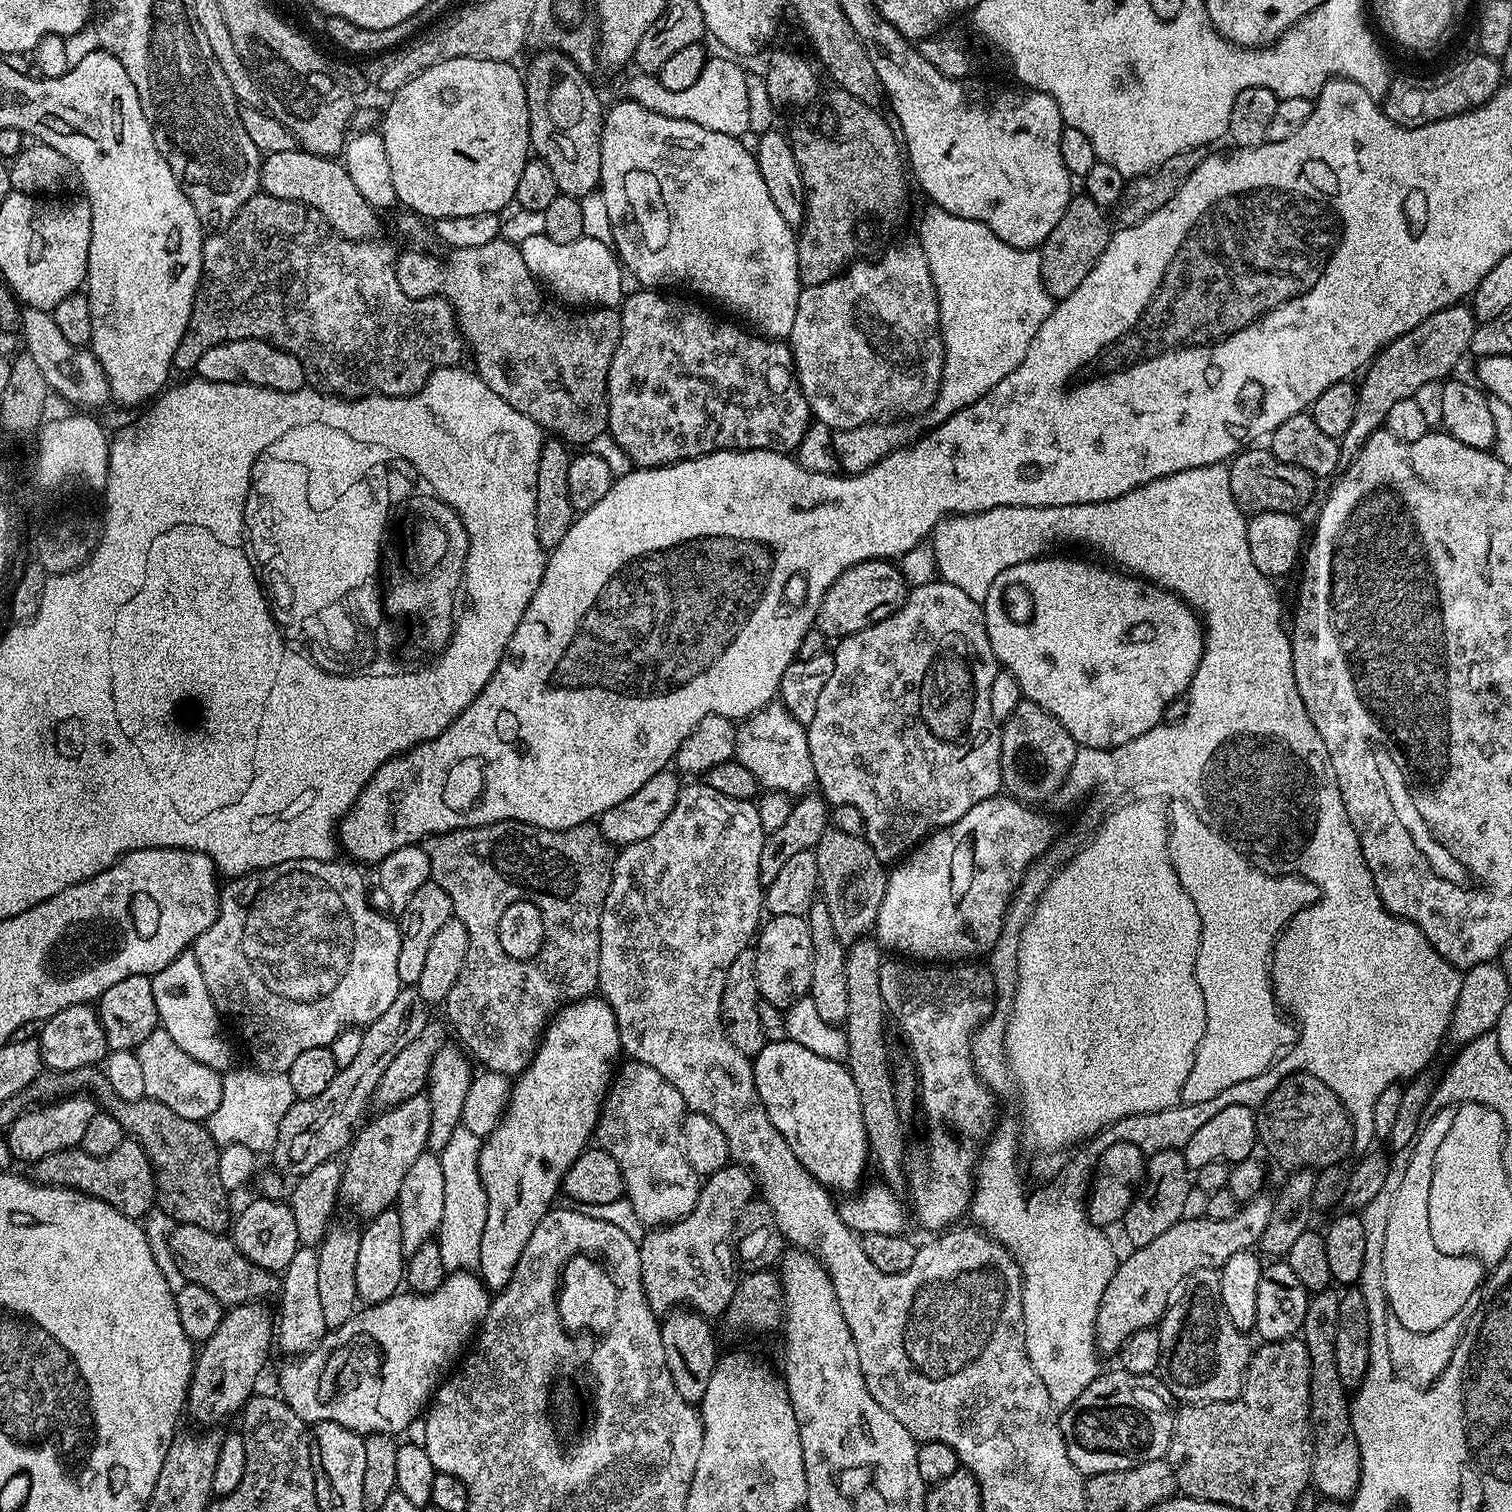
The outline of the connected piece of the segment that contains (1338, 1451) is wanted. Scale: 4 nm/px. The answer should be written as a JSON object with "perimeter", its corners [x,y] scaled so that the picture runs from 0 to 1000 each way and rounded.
{"perimeter":[[[876,853],[870,855],[864,864],[861,886],[866,896],[866,925],[865,938],[868,942],[867,983],[876,992],[894,993],[897,989],[901,975],[901,964],[898,951],[894,942],[892,921],[885,911],[885,901],[882,901],[882,882],[885,880],[886,854]]]}

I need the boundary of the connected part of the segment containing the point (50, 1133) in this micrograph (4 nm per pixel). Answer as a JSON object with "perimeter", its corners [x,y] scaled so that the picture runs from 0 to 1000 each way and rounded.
{"perimeter":[[[46,724],[36,729],[30,729],[28,731],[21,731],[19,734],[14,735],[13,739],[4,747],[4,753],[7,758],[9,768],[21,771],[25,766],[30,766],[30,763],[38,763],[38,761],[52,759],[54,750],[56,749],[60,739],[65,735],[58,724]]]}

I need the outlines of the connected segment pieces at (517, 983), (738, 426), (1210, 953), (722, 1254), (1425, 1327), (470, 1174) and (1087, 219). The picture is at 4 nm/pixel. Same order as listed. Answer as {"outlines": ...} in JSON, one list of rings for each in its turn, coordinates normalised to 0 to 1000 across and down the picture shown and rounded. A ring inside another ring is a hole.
{"outlines":[[[[333,542],[329,545],[319,545],[317,548],[304,548],[302,550],[282,554],[282,563],[284,567],[285,584],[292,586],[292,589],[295,589],[295,591],[298,591],[300,606],[304,608],[306,612],[308,612],[308,618],[311,620],[311,626],[308,628],[308,636],[306,644],[303,644],[303,649],[300,649],[296,661],[292,665],[293,669],[296,669],[297,675],[296,675],[296,677],[298,678],[300,685],[305,688],[304,690],[308,694],[309,698],[315,704],[315,702],[317,703],[317,705],[319,705],[322,708],[341,713],[352,702],[360,685],[360,681],[362,679],[368,667],[374,664],[378,664],[380,661],[387,661],[388,659],[392,658],[396,654],[397,608],[401,597],[401,591],[403,589],[403,583],[405,583],[405,559],[403,558],[401,554],[397,553],[396,547],[392,544],[383,545],[371,550],[364,550],[353,545],[346,545],[342,542]],[[343,595],[353,597],[353,599],[356,599],[356,602],[358,604],[358,610],[360,610],[360,624],[358,626],[356,631],[352,633],[351,635],[340,634],[337,631],[335,631],[335,628],[332,628],[332,623],[329,623],[329,615],[328,614],[329,607],[332,607],[332,602],[335,602],[335,599]]],[[[421,192],[421,193],[415,196],[412,199],[411,203],[409,204],[410,207],[410,223],[407,227],[406,231],[406,237],[403,239],[403,245],[402,245],[402,284],[401,288],[406,290],[406,292],[409,292],[409,295],[411,295],[411,298],[414,298],[414,300],[418,304],[421,310],[441,310],[443,307],[448,307],[452,304],[460,304],[462,302],[468,302],[471,299],[481,299],[482,298],[509,298],[510,299],[517,299],[519,300],[524,300],[527,298],[528,294],[531,291],[534,282],[537,280],[538,276],[537,272],[534,270],[533,263],[530,261],[530,255],[526,249],[526,243],[525,242],[525,237],[524,236],[523,229],[518,224],[516,224],[503,224],[502,222],[497,221],[494,222],[491,218],[489,217],[489,214],[485,213],[483,211],[476,212],[474,209],[470,209],[466,204],[462,204],[460,201],[454,201],[452,198],[446,198],[446,196],[442,196],[444,194],[440,194],[437,192]]],[[[780,528],[776,529],[776,532],[774,532],[772,534],[772,564],[774,565],[774,570],[779,578],[779,583],[782,583],[782,589],[784,589],[784,591],[787,591],[787,597],[790,598],[790,602],[792,602],[794,625],[792,626],[792,634],[790,637],[791,649],[795,655],[795,660],[798,665],[798,681],[795,684],[795,689],[792,689],[792,697],[790,700],[790,705],[787,708],[787,713],[784,713],[784,717],[782,718],[782,724],[780,724],[782,729],[789,730],[790,729],[798,729],[800,726],[804,726],[805,724],[808,724],[808,721],[813,721],[813,718],[819,718],[819,716],[824,716],[824,713],[830,713],[832,710],[835,710],[847,697],[853,695],[854,691],[857,690],[858,681],[856,679],[855,675],[850,671],[847,665],[844,663],[844,658],[841,657],[840,636],[841,628],[844,626],[847,617],[851,614],[852,610],[862,601],[866,601],[867,598],[870,598],[873,595],[873,587],[869,586],[869,583],[866,583],[861,579],[856,578],[839,578],[834,575],[834,574],[831,574],[822,563],[820,564],[817,561],[818,559],[815,556],[812,556],[811,554],[802,549],[788,533],[784,532]]],[[[483,769],[465,781],[462,795],[456,803],[445,810],[427,814],[423,822],[425,853],[427,853],[427,861],[430,861],[431,868],[441,869],[449,866],[453,860],[457,867],[466,872],[478,871],[481,868],[488,846],[488,831],[485,827],[487,807],[501,788],[497,776],[492,771]]],[[[960,732],[955,733],[940,745],[938,751],[935,755],[933,760],[933,770],[928,777],[927,783],[921,791],[919,796],[919,806],[917,806],[916,823],[914,825],[914,843],[915,843],[915,853],[918,859],[919,870],[929,881],[941,882],[942,881],[952,881],[954,877],[959,874],[970,864],[970,861],[974,860],[974,856],[979,854],[979,849],[983,847],[983,839],[975,831],[962,831],[954,829],[948,824],[946,817],[946,810],[944,805],[946,793],[946,777],[948,776],[948,765],[951,758],[956,755],[959,745],[962,743],[962,735]]],[[[304,745],[300,747],[297,755],[290,763],[292,769],[292,780],[295,782],[295,795],[292,798],[290,822],[292,827],[292,837],[296,841],[312,840],[317,835],[319,813],[321,811],[323,802],[321,787],[317,778],[318,756],[318,752]]],[[[710,129],[702,144],[700,144],[700,149],[694,152],[694,155],[688,162],[688,183],[696,199],[700,200],[710,194],[710,192],[716,189],[716,184],[718,184],[724,173],[726,173],[729,165],[731,165],[734,150],[733,151],[733,146],[730,143],[732,143],[731,138],[726,137],[720,130]]]]}

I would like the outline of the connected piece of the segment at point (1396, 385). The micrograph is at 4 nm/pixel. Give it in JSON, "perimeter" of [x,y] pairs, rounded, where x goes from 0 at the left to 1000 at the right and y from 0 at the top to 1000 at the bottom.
{"perimeter":[[[970,200],[960,201],[953,206],[946,208],[943,213],[935,216],[935,218],[927,221],[924,225],[920,225],[910,233],[901,247],[902,252],[899,252],[897,257],[898,269],[896,269],[893,284],[890,284],[890,287],[885,292],[887,308],[893,306],[899,300],[902,293],[915,283],[917,274],[919,274],[923,267],[935,264],[938,255],[943,255],[943,253],[949,251],[957,252],[962,247],[960,245],[962,245],[963,240],[970,235],[977,214]]]}

